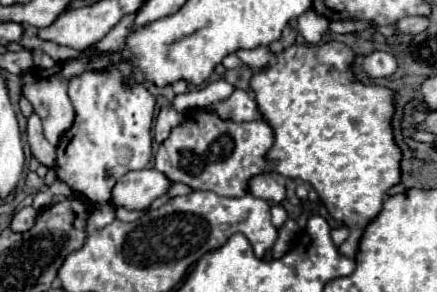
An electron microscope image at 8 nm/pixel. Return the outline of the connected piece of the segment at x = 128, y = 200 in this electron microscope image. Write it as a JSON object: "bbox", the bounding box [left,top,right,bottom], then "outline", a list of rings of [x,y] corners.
{"bbox":[112,169,170,209],"outline":[[[142,169],[126,173],[112,191],[112,203],[126,209],[144,209],[160,195],[168,193],[170,179],[156,169]]]}

